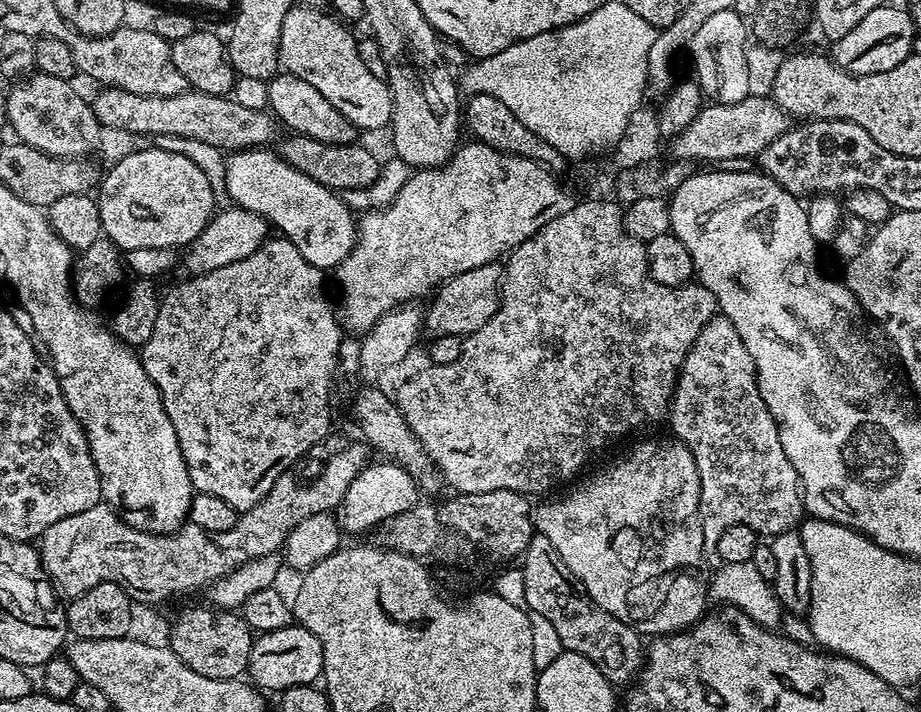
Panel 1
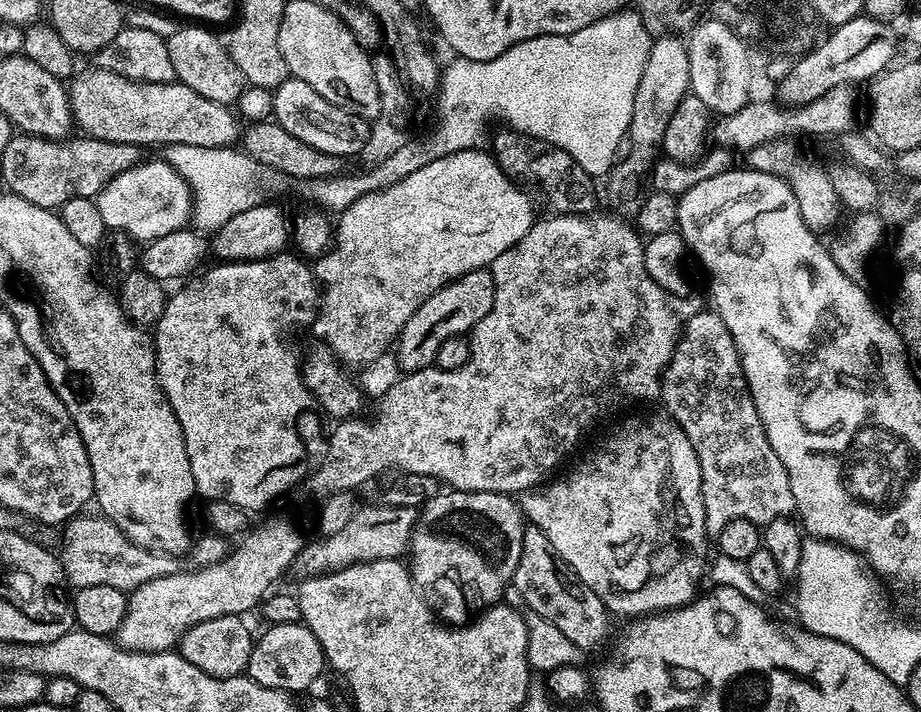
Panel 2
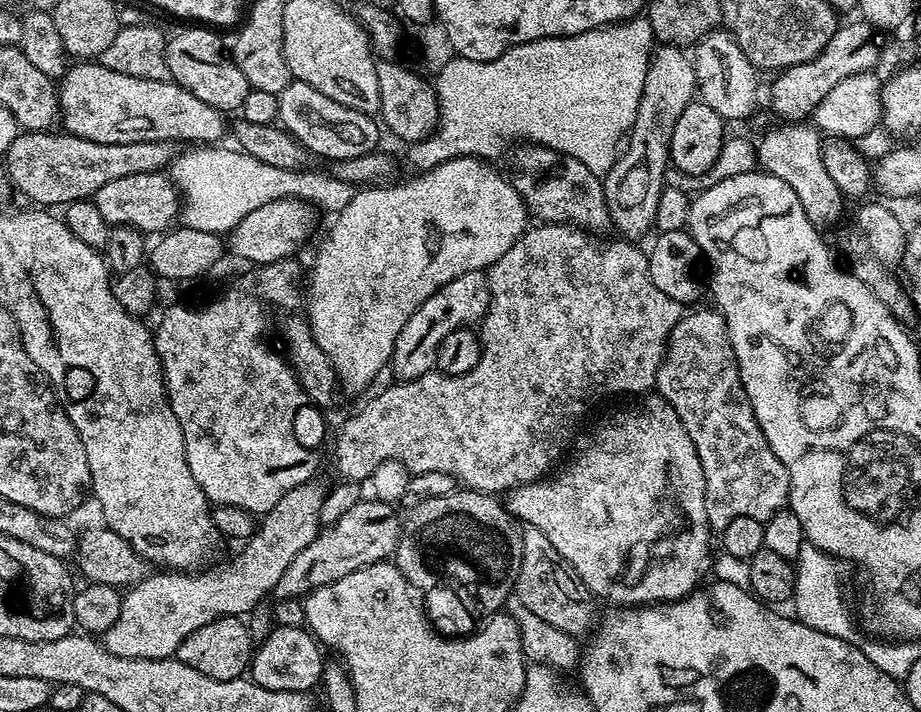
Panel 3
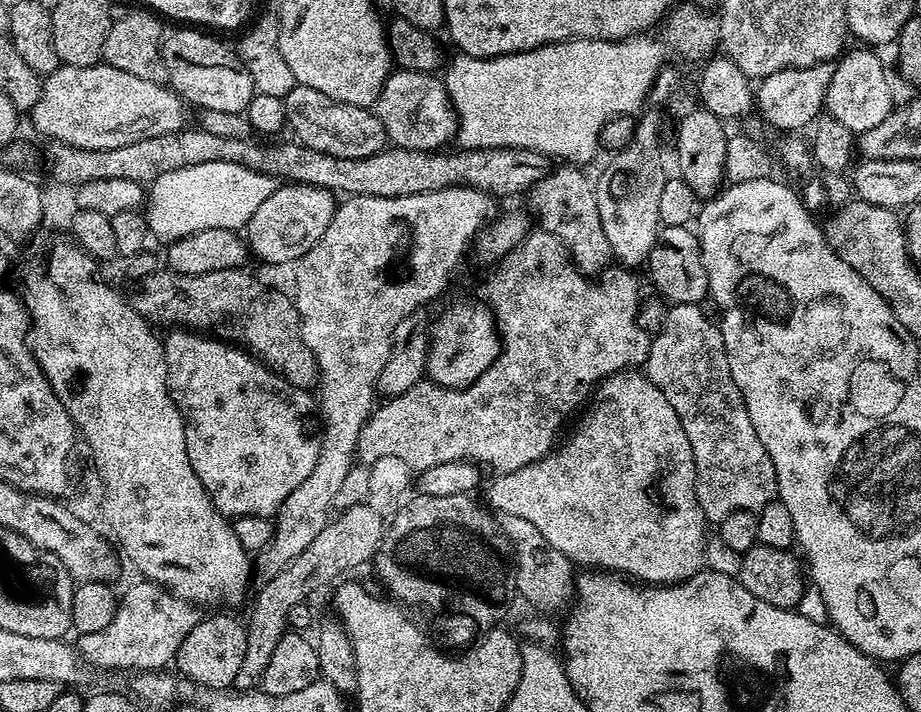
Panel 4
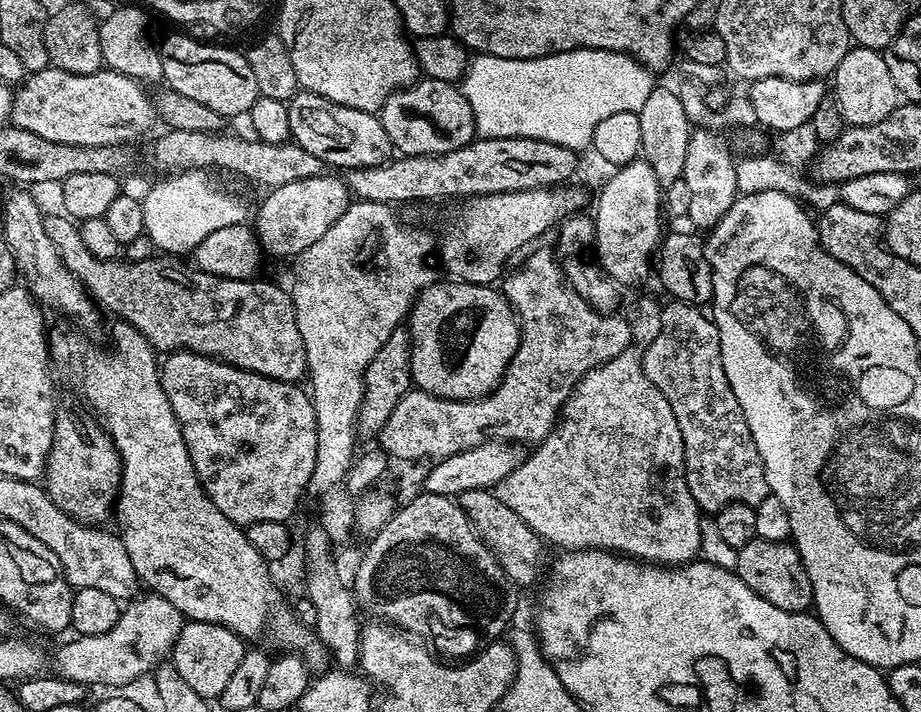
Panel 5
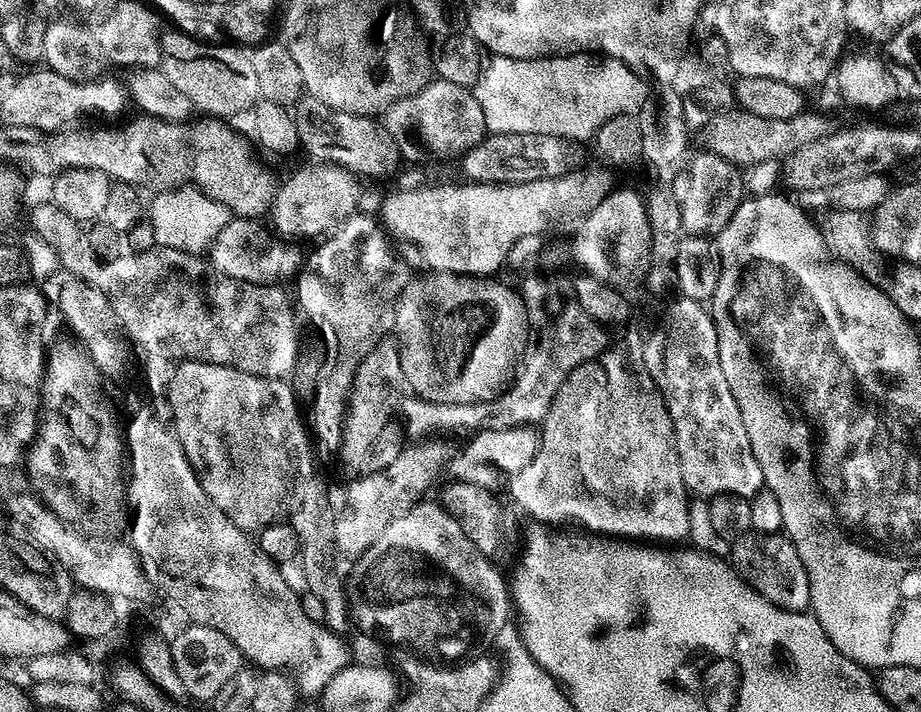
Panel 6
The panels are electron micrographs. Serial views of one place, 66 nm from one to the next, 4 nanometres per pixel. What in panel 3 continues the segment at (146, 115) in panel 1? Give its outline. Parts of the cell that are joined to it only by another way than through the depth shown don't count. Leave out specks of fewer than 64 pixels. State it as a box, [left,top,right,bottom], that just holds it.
[58,62,226,146]

